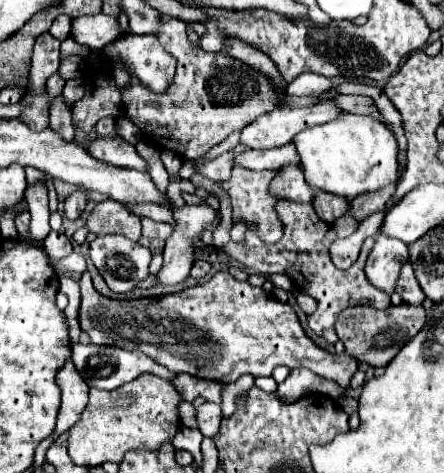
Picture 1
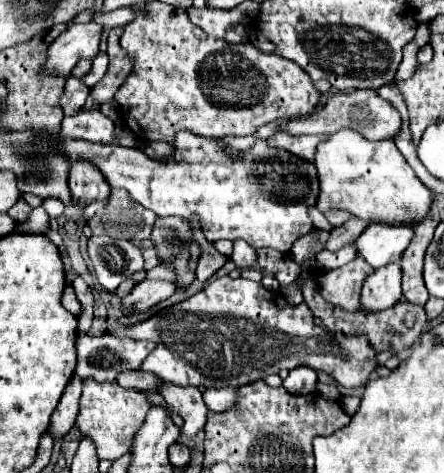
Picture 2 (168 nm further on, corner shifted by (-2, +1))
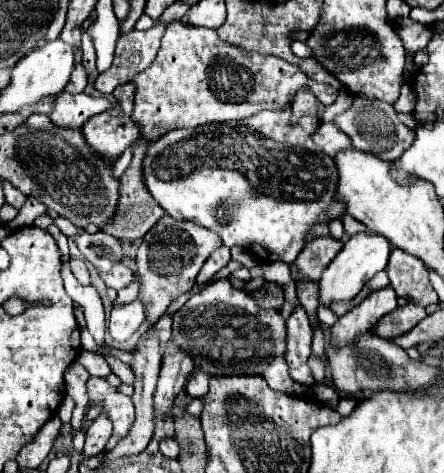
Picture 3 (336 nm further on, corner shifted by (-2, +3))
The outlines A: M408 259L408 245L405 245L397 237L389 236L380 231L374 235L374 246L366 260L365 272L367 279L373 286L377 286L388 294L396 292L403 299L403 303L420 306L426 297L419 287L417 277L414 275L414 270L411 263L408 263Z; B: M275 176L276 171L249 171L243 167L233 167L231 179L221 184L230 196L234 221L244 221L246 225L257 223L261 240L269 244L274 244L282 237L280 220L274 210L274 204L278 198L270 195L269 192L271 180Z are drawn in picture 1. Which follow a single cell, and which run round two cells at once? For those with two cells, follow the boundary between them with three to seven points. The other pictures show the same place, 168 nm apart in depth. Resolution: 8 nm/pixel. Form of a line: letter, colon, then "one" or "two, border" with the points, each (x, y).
A: two, border (407, 263), (400, 269), (396, 277), (393, 284), (394, 291)
B: one

